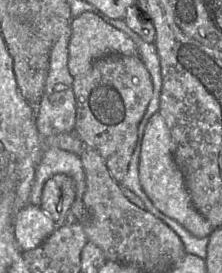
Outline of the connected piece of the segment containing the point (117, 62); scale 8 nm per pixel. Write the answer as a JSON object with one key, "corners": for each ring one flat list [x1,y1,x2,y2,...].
{"corners":[[107,55,91,69,73,77,76,100,75,134,96,149,111,176,121,183,128,172,138,137,138,127,153,94,151,76,139,56]]}

